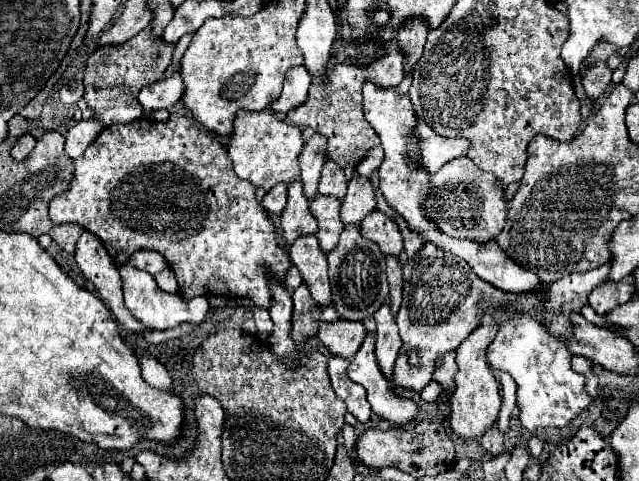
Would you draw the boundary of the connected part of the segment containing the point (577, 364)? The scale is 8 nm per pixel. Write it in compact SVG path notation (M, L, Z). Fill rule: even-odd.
M572 356L572 370L586 376L586 380L588 380L586 392L588 392L590 396L596 396L596 386L598 386L598 382L596 382L596 376L594 376L594 372L592 372L592 362L590 362L588 358L584 358L584 356Z

